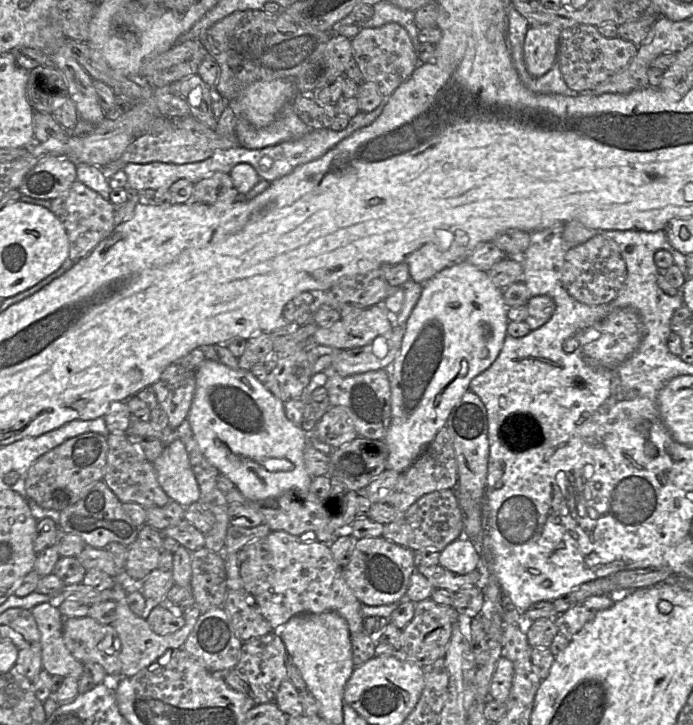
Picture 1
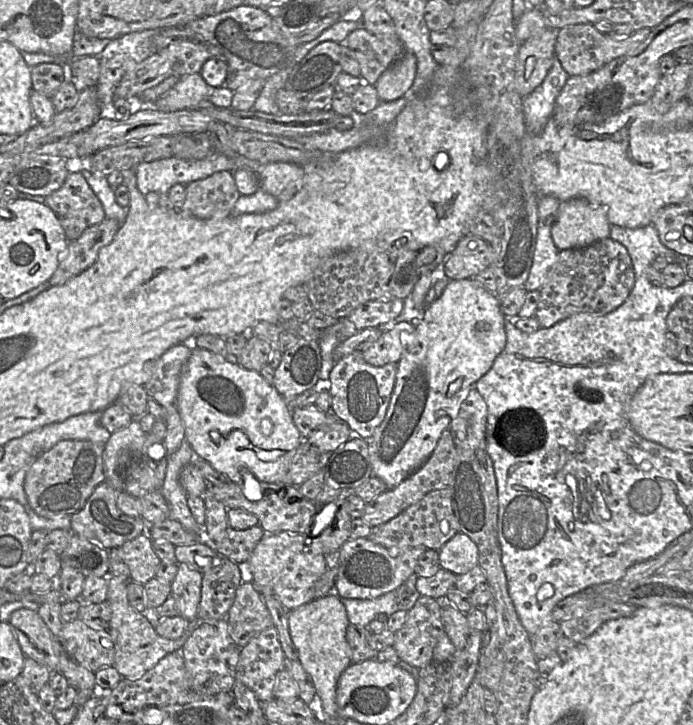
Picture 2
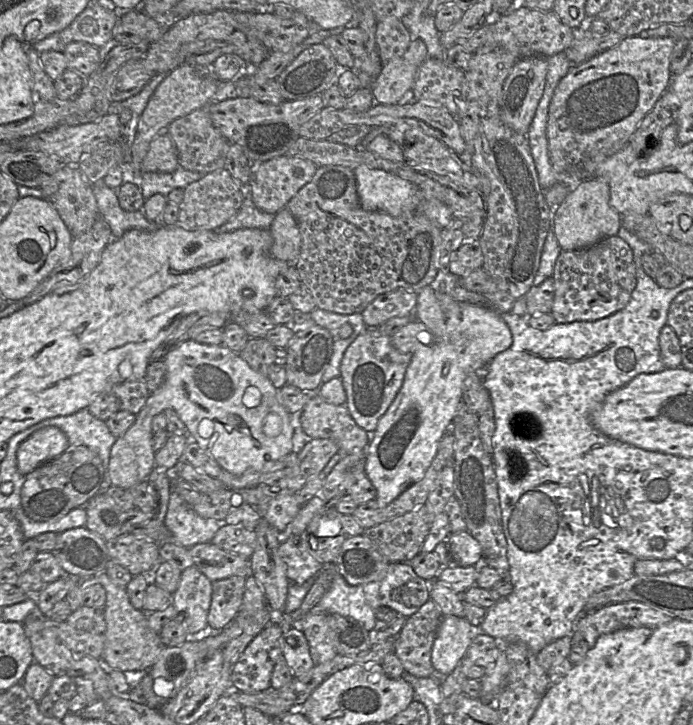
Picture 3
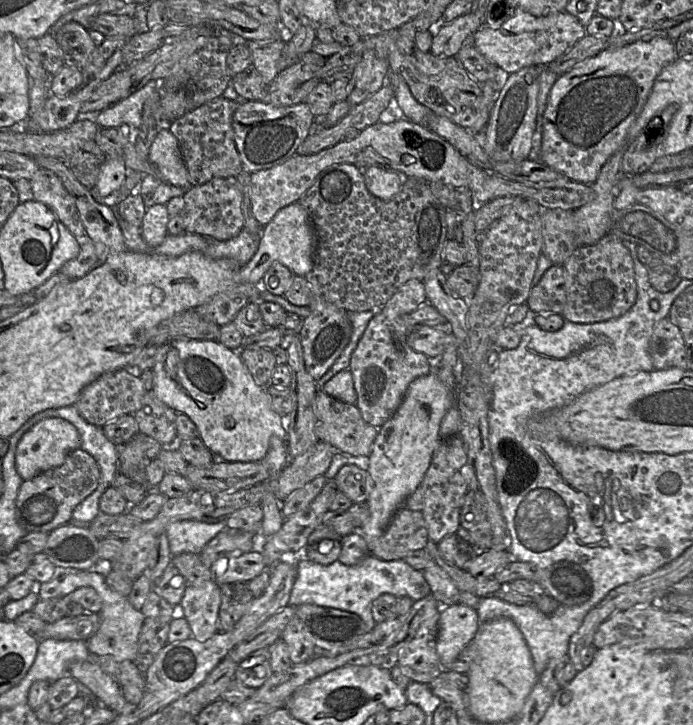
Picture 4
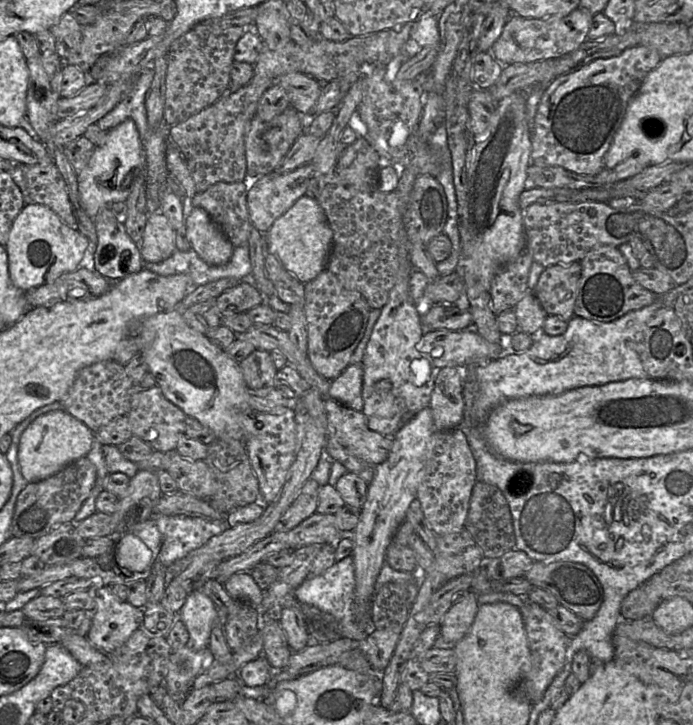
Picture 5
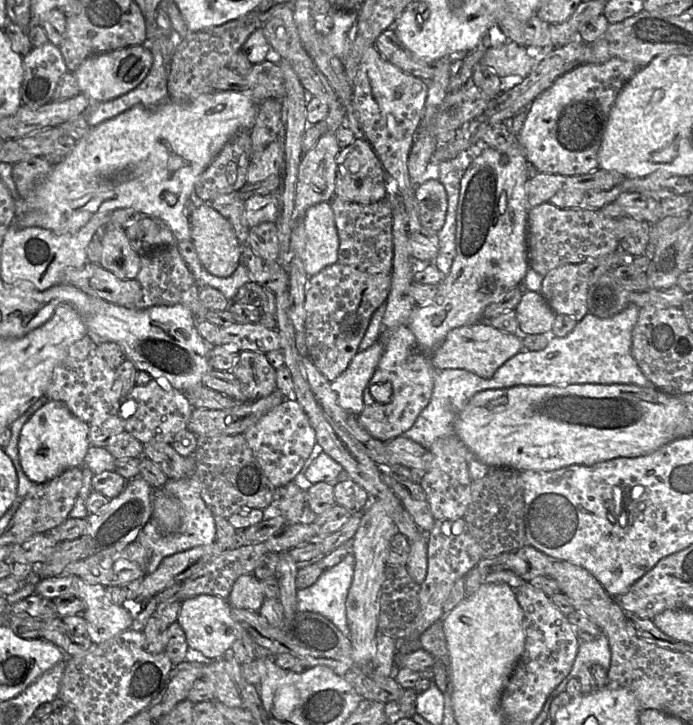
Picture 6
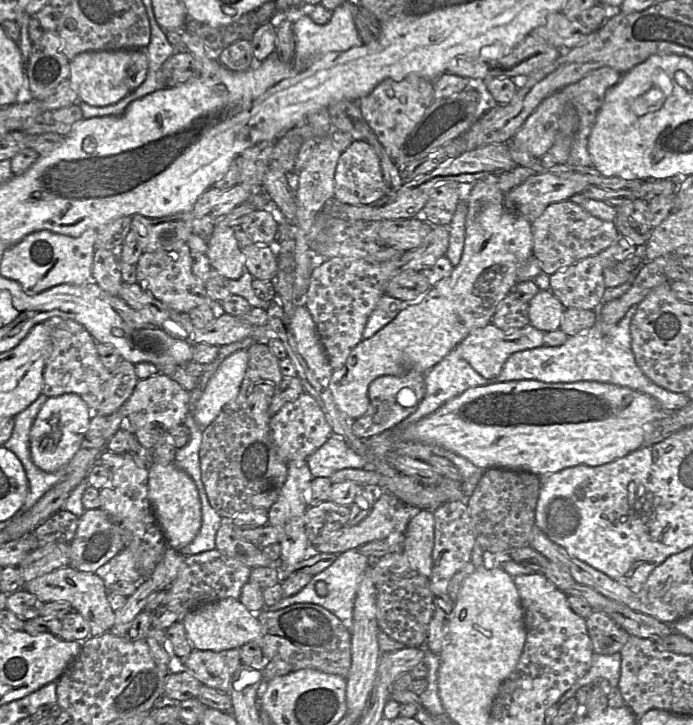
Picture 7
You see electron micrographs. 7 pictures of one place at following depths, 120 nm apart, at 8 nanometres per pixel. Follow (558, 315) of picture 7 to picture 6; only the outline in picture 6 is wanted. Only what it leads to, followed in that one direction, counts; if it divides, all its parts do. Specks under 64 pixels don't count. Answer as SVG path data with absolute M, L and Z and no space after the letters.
M524 290L515 312L521 335L551 333L556 313L540 292Z

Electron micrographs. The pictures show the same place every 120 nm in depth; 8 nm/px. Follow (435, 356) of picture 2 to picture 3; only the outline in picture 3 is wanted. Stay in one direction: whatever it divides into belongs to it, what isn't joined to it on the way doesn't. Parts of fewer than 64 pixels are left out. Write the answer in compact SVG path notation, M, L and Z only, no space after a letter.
M462 304L459 323L451 326L444 339L431 346L420 348L412 354L403 384L392 404L379 419L371 436L365 455L365 473L374 485L379 507L395 500L410 485L421 480L434 460L440 441L451 430L452 423L462 400L463 383L473 372L481 372L499 353L512 344L512 334L501 315L489 306Z

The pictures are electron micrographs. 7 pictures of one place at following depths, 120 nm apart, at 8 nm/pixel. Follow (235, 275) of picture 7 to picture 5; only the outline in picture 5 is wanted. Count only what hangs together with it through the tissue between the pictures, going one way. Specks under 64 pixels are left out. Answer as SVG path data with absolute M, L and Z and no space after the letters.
M193 208L185 226L192 248L203 261L212 266L230 261L234 245L203 208Z

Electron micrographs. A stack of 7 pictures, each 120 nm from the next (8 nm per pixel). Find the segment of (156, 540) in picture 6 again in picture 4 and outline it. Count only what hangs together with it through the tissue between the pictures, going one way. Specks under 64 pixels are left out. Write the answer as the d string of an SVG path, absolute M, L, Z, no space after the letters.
M193 519L176 520L166 527L172 556L181 553L200 554L207 543L226 528L225 521L206 523Z

